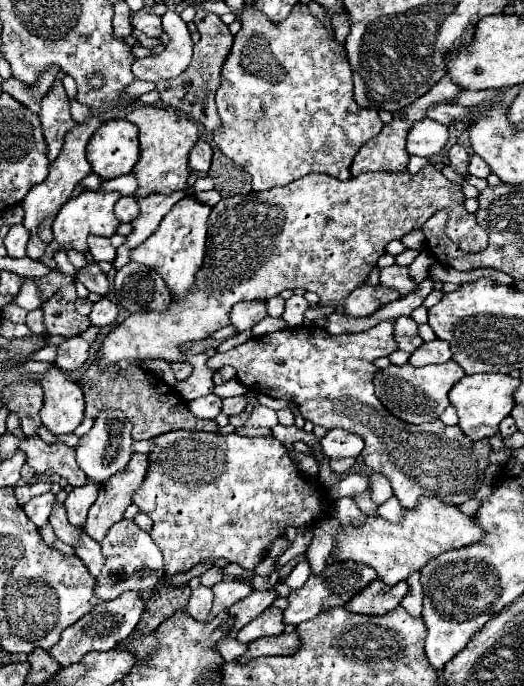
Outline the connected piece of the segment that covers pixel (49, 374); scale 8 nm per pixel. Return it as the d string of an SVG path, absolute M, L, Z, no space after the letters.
M51 366L39 382L45 392L45 402L39 412L41 422L53 434L73 432L81 424L85 410L81 388L57 366Z

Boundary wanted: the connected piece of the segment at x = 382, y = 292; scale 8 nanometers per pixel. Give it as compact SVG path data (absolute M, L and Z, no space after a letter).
M381 284L378 285L377 292L375 294L375 297L379 302L382 302L382 304L389 304L389 302L393 302L393 300L399 300L403 294L397 294L397 290L392 290L390 288L387 288Z

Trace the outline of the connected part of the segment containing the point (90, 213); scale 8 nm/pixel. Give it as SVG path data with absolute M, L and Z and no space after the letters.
M81 192L77 198L71 198L69 202L65 202L53 222L53 236L55 242L61 248L71 248L77 250L81 254L87 252L87 236L95 234L95 236L113 236L119 228L119 220L113 214L113 206L115 202L121 198L119 192Z

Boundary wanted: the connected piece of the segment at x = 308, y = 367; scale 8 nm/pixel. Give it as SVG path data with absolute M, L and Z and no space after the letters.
M379 322L377 326L359 332L359 334L339 334L333 336L325 328L319 326L299 326L299 328L287 328L281 332L265 334L261 338L251 338L249 342L231 348L225 354L215 354L207 360L207 366L211 370L219 370L225 364L231 364L237 370L237 380L247 386L247 390L255 394L265 394L271 398L285 398L287 402L293 402L299 406L305 420L311 420L315 426L323 426L325 430L331 428L343 428L363 438L365 448L361 452L363 464L387 476L391 482L393 494L399 498L403 508L415 508L419 496L435 496L447 504L463 504L473 498L473 494L479 490L479 486L485 480L485 468L489 466L489 440L469 440L459 426L445 426L441 420L433 420L427 424L407 424L389 414L385 406L377 400L373 390L373 374L377 368L373 366L373 360L379 356L389 356L397 350L397 344L393 340L393 322Z

